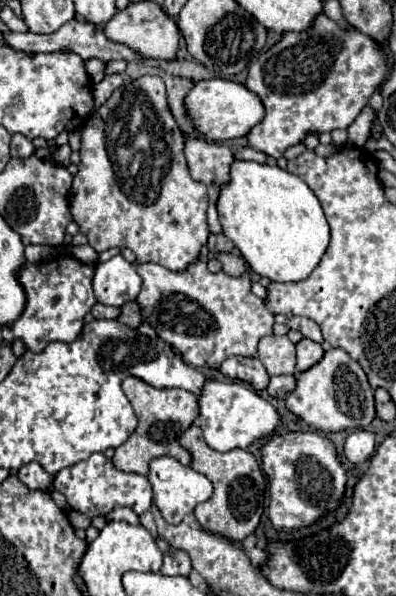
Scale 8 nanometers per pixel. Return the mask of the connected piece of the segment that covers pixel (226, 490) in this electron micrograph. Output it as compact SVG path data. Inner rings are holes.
M193 423L181 437L181 445L191 451L193 463L191 467L205 477L211 479L215 491L209 501L195 507L195 517L205 531L219 533L231 541L243 541L247 535L255 531L263 513L265 499L265 475L257 463L257 459L245 449L233 449L229 453L219 453L211 449L201 433L201 427Z

